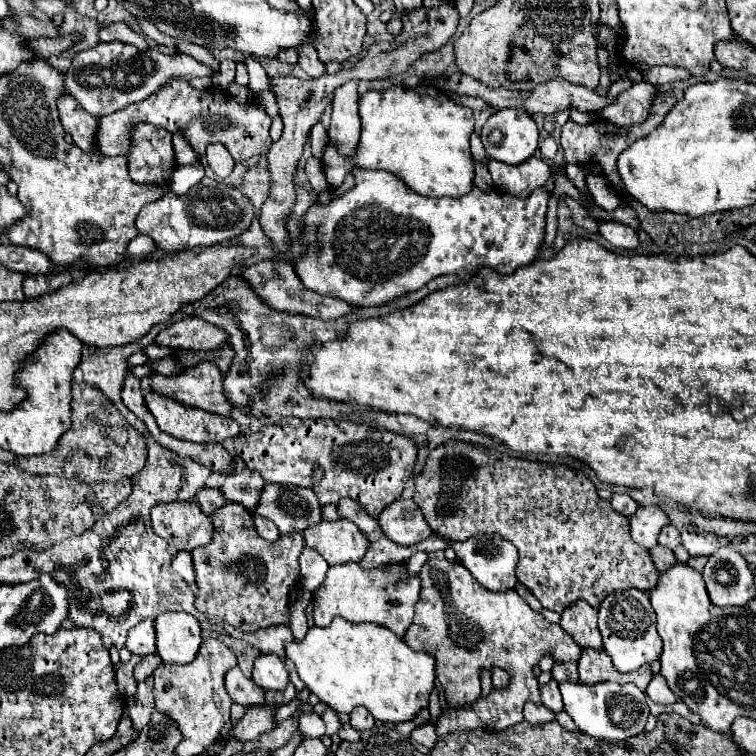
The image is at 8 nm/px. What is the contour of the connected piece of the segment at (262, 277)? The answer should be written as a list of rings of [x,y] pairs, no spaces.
[[[261,261],[261,263],[255,263],[255,265],[247,267],[243,271],[243,275],[251,283],[255,293],[265,303],[269,303],[269,307],[273,307],[277,311],[309,315],[309,317],[317,317],[317,319],[323,319],[323,321],[335,321],[335,319],[339,319],[343,315],[349,315],[353,311],[351,305],[343,303],[341,299],[319,295],[319,293],[313,293],[313,291],[305,289],[305,285],[299,281],[297,273],[293,271],[293,267],[289,263],[285,263],[285,261]]]

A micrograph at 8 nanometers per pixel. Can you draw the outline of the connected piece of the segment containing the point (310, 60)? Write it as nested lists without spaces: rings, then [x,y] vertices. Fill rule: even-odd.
[[[305,43],[305,45],[297,47],[297,51],[299,51],[299,65],[305,69],[307,75],[311,75],[313,79],[325,75],[325,63],[319,61],[317,51],[311,43]]]

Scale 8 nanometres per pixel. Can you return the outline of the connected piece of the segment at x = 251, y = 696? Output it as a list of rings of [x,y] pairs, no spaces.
[[[233,667],[231,671],[227,671],[227,675],[225,675],[225,687],[227,687],[231,699],[235,703],[243,705],[245,709],[263,703],[263,695],[265,693],[261,693],[261,689],[253,683],[253,679],[247,679],[239,671],[239,667]]]

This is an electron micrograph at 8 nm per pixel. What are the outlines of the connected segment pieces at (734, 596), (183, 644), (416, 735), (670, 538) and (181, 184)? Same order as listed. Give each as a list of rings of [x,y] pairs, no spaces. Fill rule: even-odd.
[[[721,547],[709,555],[703,579],[707,583],[711,603],[717,607],[747,605],[755,599],[753,573],[743,555],[731,547]]]
[[[161,613],[155,619],[157,653],[165,663],[191,663],[201,645],[199,621],[189,613]]]
[[[431,723],[421,725],[421,727],[415,727],[415,731],[411,733],[411,739],[417,741],[417,743],[421,743],[421,745],[425,745],[425,747],[429,747],[429,749],[433,749],[433,745],[437,743],[435,727]]]
[[[667,525],[661,535],[659,535],[659,545],[667,547],[667,549],[675,549],[677,545],[681,545],[681,535],[673,525]]]
[[[195,161],[191,165],[177,165],[175,175],[171,175],[171,191],[175,195],[185,195],[195,183],[199,183],[205,177],[205,167]]]

